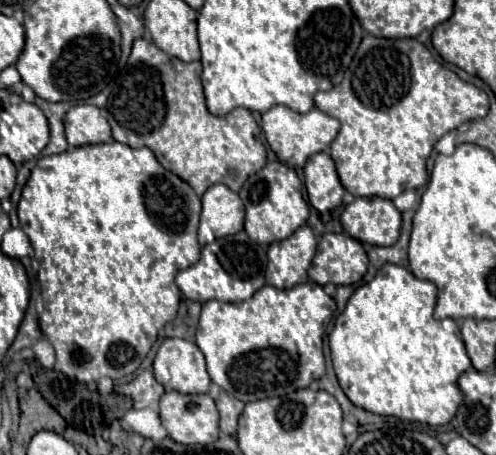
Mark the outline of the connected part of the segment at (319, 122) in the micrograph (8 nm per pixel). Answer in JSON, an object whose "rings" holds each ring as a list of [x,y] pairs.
{"rings":[[[277,104],[263,114],[261,128],[265,132],[265,138],[271,150],[277,154],[281,162],[291,164],[291,166],[303,166],[311,154],[327,150],[327,146],[339,132],[339,120],[327,116],[319,108],[311,108],[307,114],[299,114],[283,104]]]}

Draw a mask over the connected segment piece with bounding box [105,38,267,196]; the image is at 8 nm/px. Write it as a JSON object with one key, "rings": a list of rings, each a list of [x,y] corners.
{"rings":[[[139,38],[133,44],[133,52],[127,60],[125,70],[127,76],[123,82],[123,100],[109,100],[105,108],[105,118],[111,124],[113,138],[117,142],[123,142],[131,148],[147,146],[149,150],[153,150],[159,164],[191,184],[197,196],[203,196],[203,192],[217,182],[237,192],[253,172],[263,168],[263,164],[267,162],[267,152],[261,142],[261,128],[257,126],[251,112],[247,108],[235,108],[229,116],[209,114],[199,78],[201,62],[183,62],[159,50],[153,42]]]}

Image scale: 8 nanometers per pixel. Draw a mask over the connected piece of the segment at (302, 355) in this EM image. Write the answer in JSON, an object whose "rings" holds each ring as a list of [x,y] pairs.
{"rings":[[[315,282],[297,284],[291,290],[263,286],[259,292],[253,294],[251,300],[245,300],[241,304],[207,300],[201,310],[195,342],[207,360],[207,372],[211,380],[237,400],[253,402],[261,398],[285,396],[287,390],[295,392],[299,388],[307,388],[313,380],[325,374],[323,334],[333,318],[333,312],[335,300],[327,296],[323,292],[323,286]]]}

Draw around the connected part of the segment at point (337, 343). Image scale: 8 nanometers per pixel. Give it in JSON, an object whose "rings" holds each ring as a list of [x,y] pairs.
{"rings":[[[385,264],[369,284],[363,284],[353,292],[347,308],[335,320],[333,332],[329,334],[329,346],[339,384],[355,406],[373,414],[397,416],[401,420],[425,422],[431,426],[447,424],[455,416],[463,402],[457,378],[471,366],[471,360],[459,338],[457,322],[451,318],[433,318],[435,298],[437,286],[433,282],[419,280],[397,264]]]}

